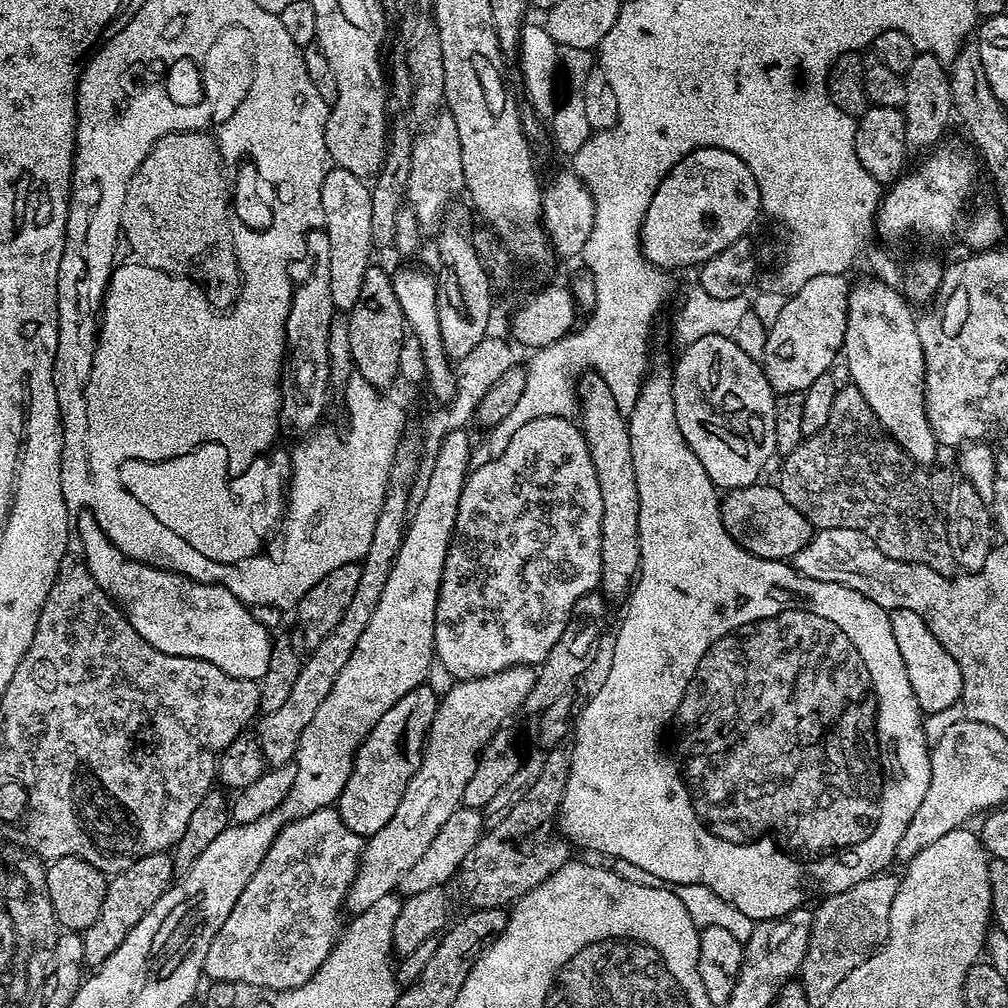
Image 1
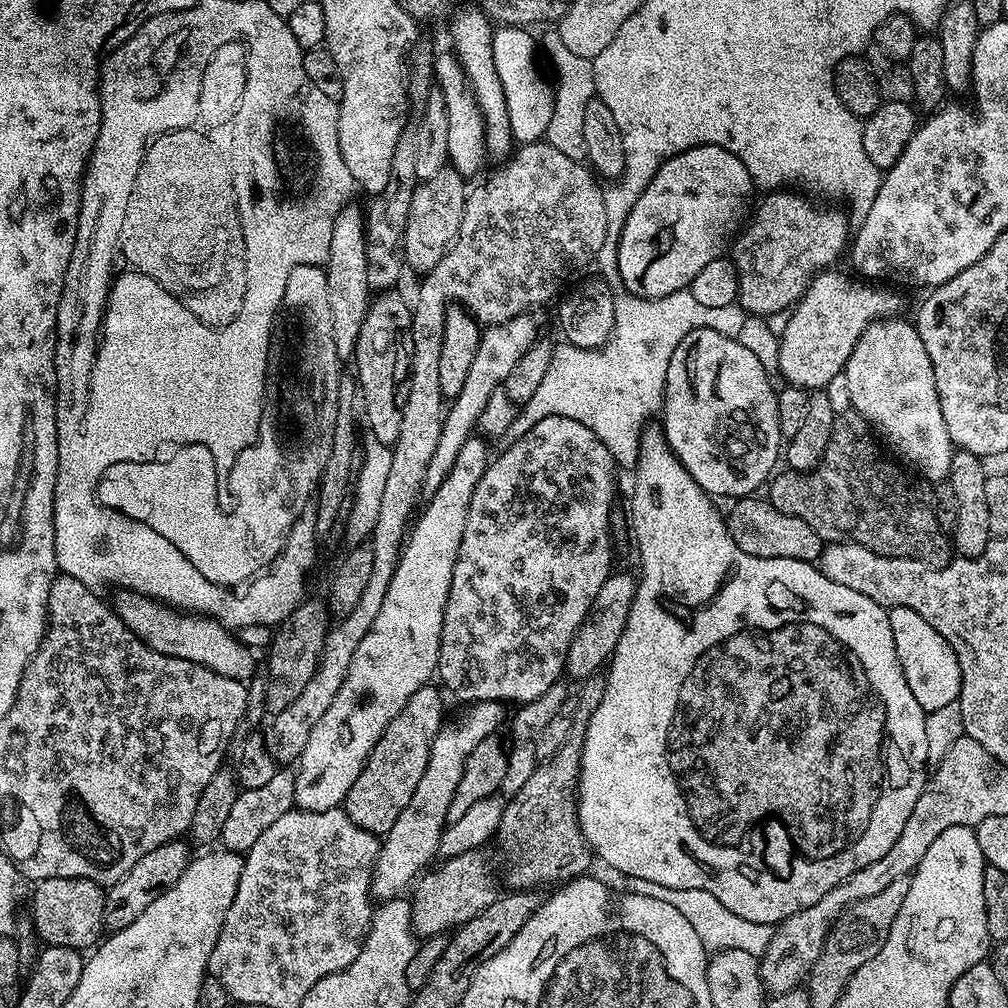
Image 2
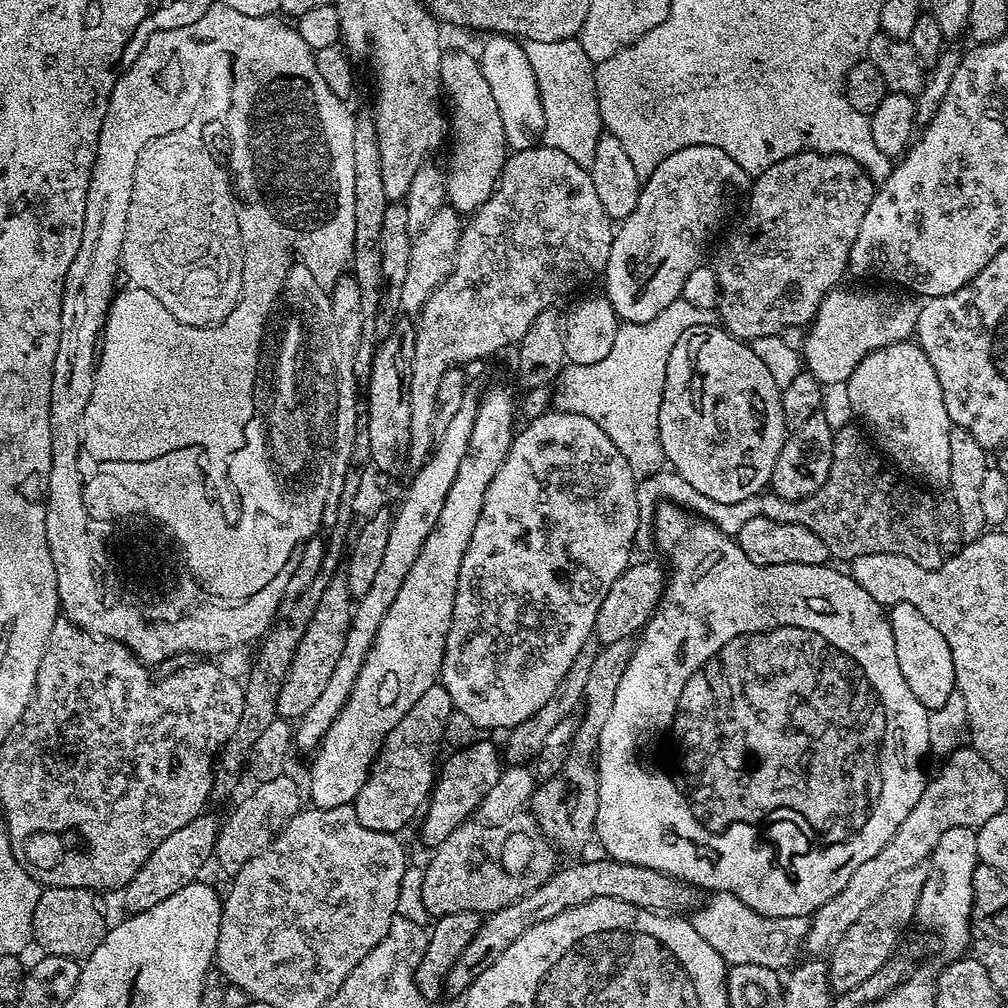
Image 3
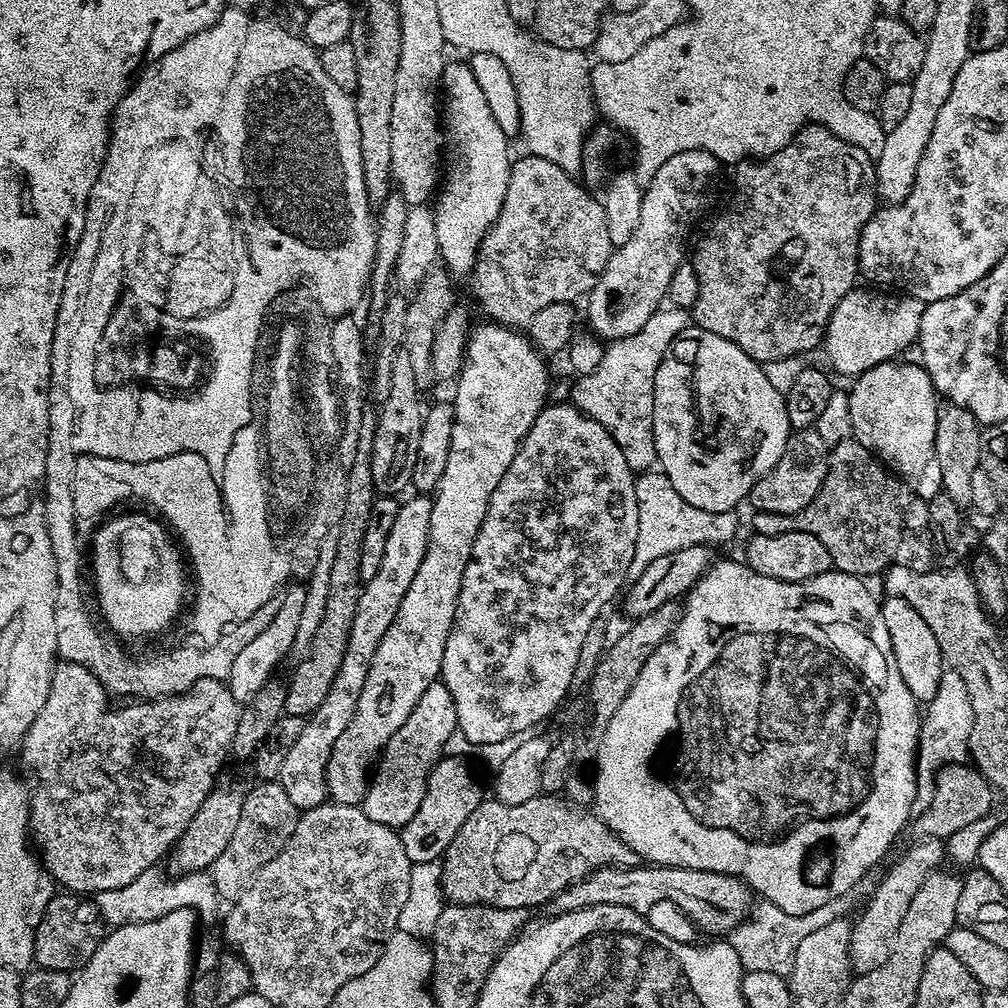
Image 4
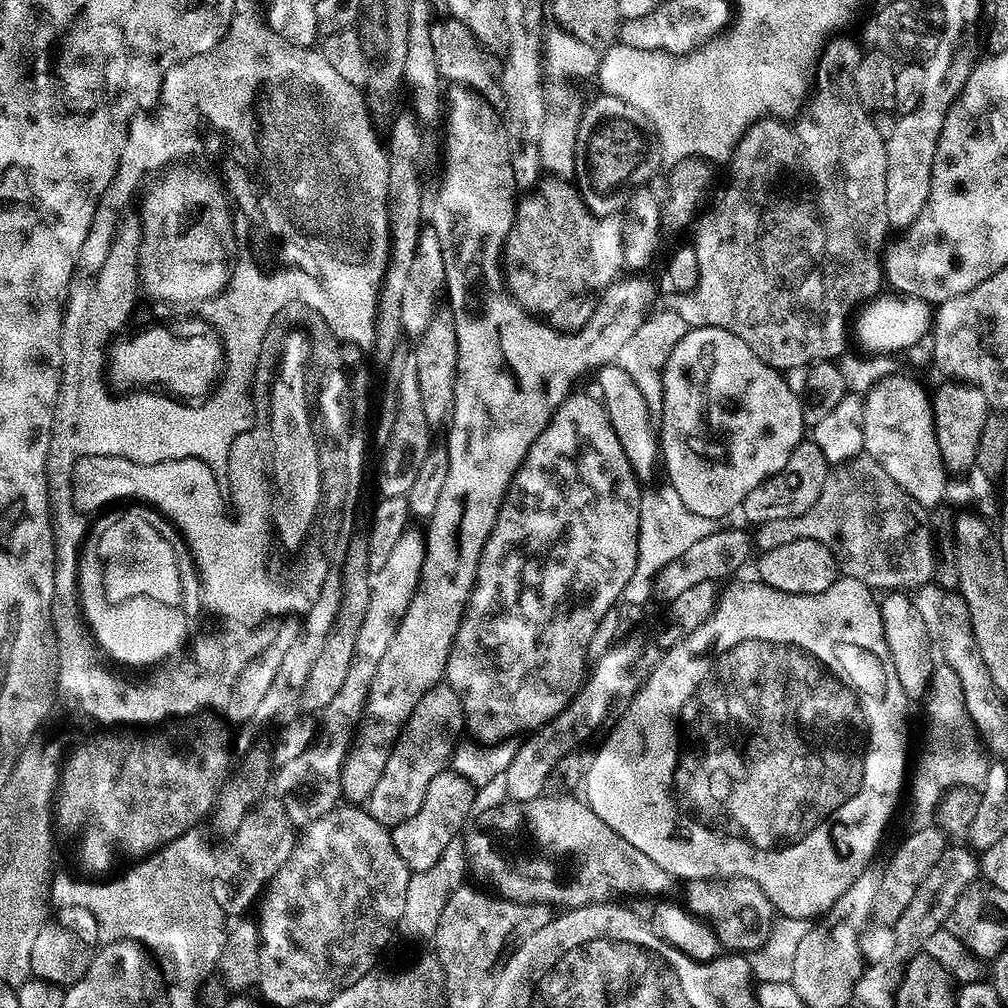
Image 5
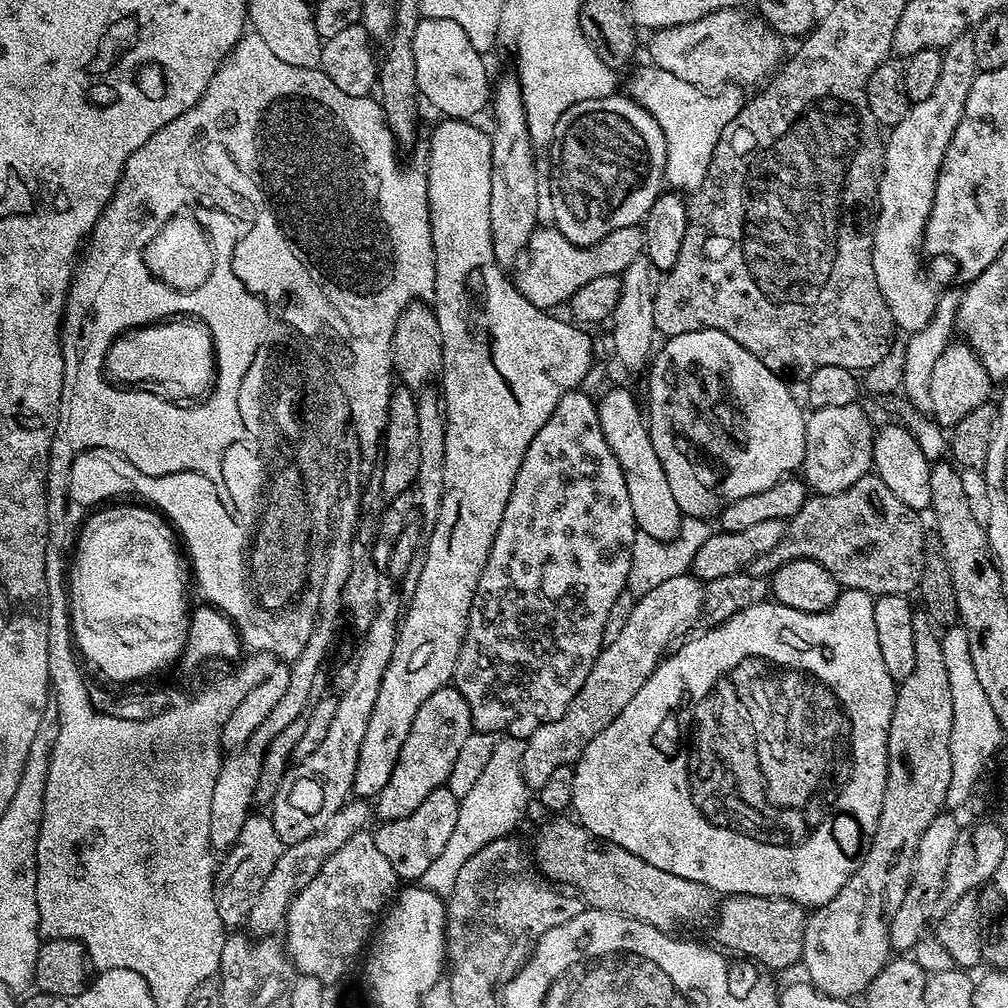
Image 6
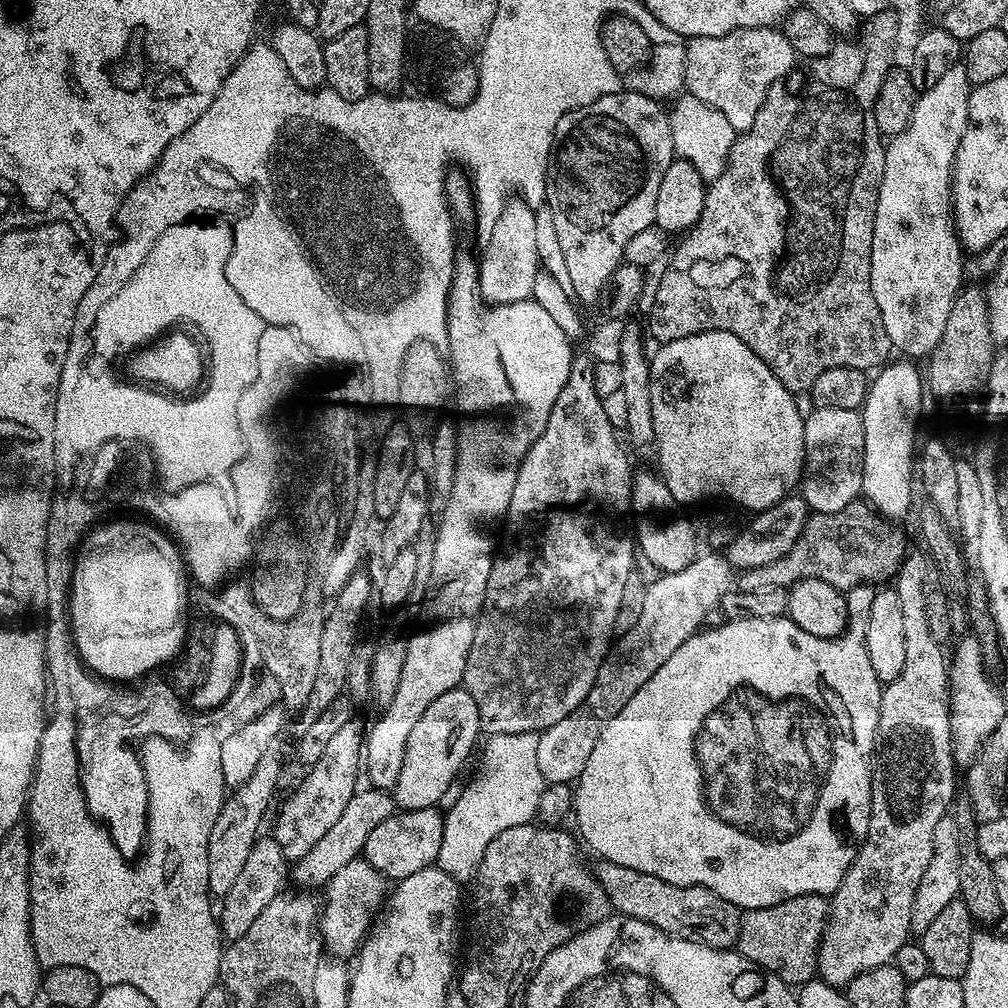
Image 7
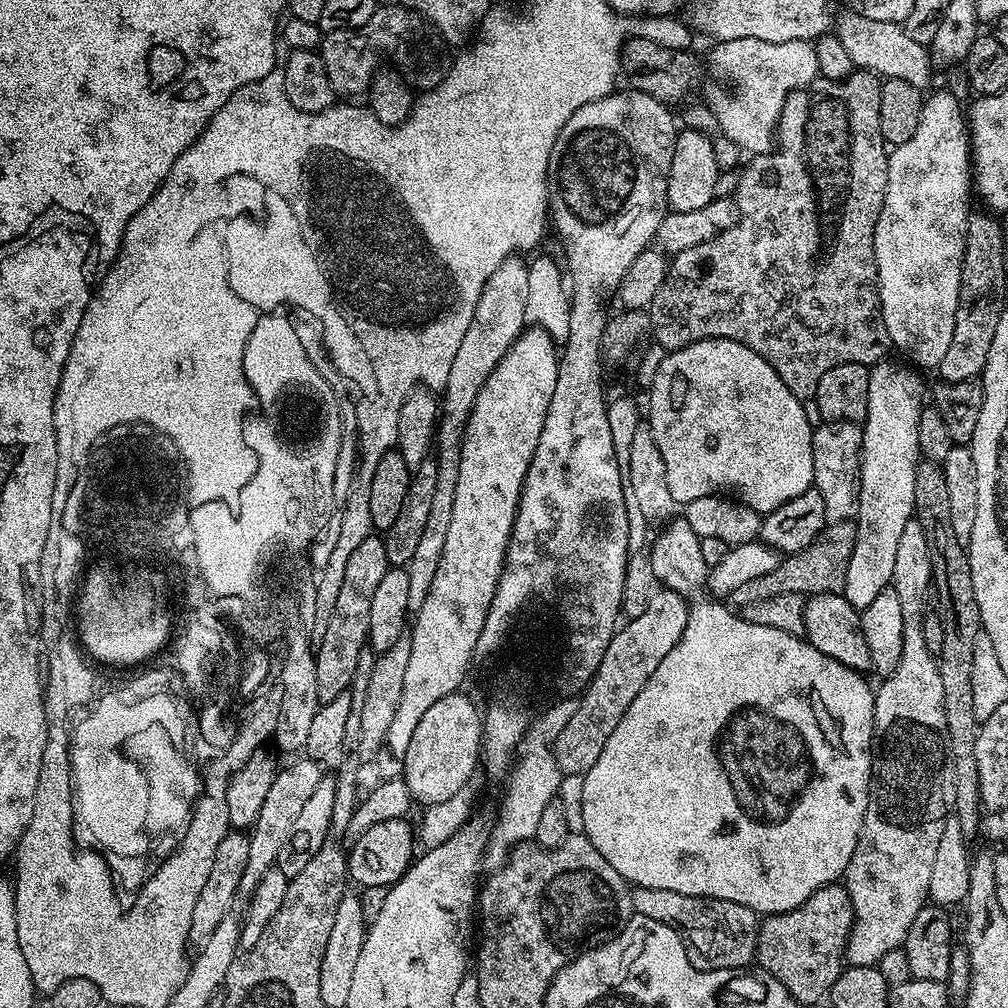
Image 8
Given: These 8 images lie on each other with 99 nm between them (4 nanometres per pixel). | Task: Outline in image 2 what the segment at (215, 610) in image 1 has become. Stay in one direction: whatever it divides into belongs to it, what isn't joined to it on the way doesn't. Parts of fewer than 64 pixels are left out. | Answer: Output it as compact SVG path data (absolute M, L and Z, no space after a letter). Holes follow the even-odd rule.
M127 590L117 591L114 607L117 614L126 622L126 626L150 647L167 656L198 662L226 678L241 682L251 681L257 675L256 660L252 652L239 640L233 629L224 627L217 619L209 615L193 614L191 611L177 610L167 606L151 596Z

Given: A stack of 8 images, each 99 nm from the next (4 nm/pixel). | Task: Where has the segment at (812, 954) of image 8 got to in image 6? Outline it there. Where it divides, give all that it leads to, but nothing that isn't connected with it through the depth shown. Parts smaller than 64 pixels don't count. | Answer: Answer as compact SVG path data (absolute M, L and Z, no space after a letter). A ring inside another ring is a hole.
M724 896L714 917L715 943L729 953L737 952L740 956L757 960L764 970L792 968L795 964L797 967L804 954L805 923L805 905L781 896Z

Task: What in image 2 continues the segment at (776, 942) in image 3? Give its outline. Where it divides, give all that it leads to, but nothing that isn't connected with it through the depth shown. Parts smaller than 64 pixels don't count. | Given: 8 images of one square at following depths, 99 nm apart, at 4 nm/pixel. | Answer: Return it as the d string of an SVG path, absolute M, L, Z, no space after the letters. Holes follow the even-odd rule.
M617 875L615 879L614 884L617 889L634 894L657 896L670 902L670 906L674 906L674 910L678 910L678 914L682 914L682 918L686 918L690 926L694 926L694 934L698 934L705 948L712 952L746 950L746 954L754 954L759 958L763 956L766 946L770 946L770 938L774 931L773 925L749 922L747 918L734 914L734 910L726 910L726 906L722 906L722 902L718 902L714 894L706 894L706 890L674 890L670 886L658 886L658 882L646 882L646 878L634 878L633 876Z

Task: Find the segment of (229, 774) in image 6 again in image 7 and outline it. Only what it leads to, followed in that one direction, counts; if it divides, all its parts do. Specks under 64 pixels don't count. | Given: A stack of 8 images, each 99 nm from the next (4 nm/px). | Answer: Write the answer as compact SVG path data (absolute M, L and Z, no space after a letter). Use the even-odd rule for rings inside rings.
M279 743L266 746L266 754L262 754L258 766L254 766L254 774L250 774L247 782L225 799L218 814L209 842L209 890L213 897L224 897L230 886L234 886L242 866L246 866L246 858L250 858L250 850L258 839L256 831L268 812L268 799L280 784L280 747Z

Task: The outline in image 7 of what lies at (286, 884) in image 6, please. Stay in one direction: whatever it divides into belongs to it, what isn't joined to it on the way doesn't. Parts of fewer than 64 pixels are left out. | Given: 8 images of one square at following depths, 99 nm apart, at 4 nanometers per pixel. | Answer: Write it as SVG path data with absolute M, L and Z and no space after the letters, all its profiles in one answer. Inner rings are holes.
M371 786L365 789L357 789L347 802L345 809L342 810L341 817L334 822L333 826L330 826L329 830L326 830L321 841L308 854L304 854L293 863L290 878L292 882L298 883L295 885L303 886L308 890L325 887L338 870L342 870L347 862L357 859L363 853L366 839L379 822L384 822L395 812L395 800L389 791Z

